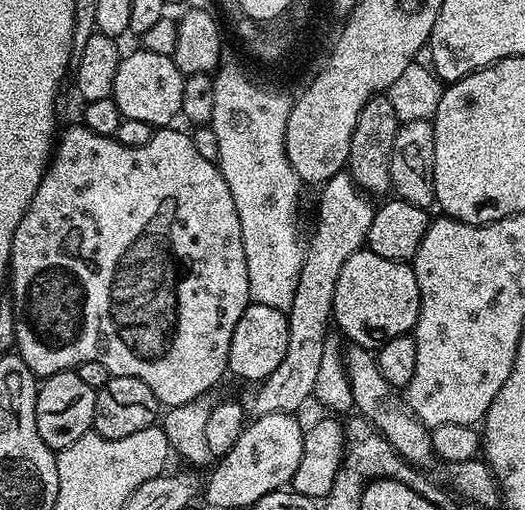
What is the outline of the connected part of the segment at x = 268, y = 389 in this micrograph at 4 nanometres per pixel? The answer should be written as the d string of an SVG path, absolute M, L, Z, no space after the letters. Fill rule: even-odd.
M349 172L332 176L321 187L321 190L322 195L318 198L318 219L314 222L314 235L311 236L310 243L308 241L305 243L302 271L298 277L298 287L288 311L290 320L288 324L288 352L284 352L284 360L280 360L280 368L276 368L276 372L269 374L257 387L258 395L254 398L253 410L255 415L294 414L306 401L311 401L316 375L320 371L320 360L328 345L326 329L331 329L332 326L334 293L336 292L336 280L340 280L340 268L344 268L348 256L352 256L356 251L366 246L368 228L372 224L372 216L376 209L375 203L370 203L373 201L358 189Z

